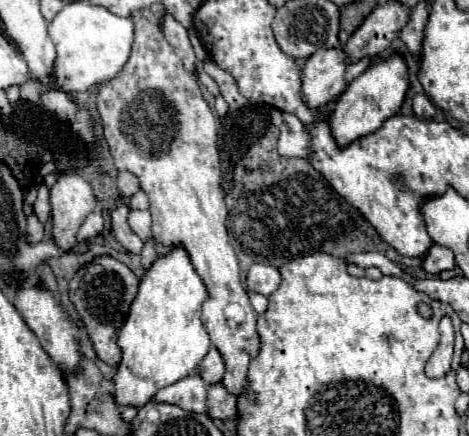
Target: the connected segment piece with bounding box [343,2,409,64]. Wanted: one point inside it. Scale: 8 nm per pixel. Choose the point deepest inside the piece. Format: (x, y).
(383, 24)

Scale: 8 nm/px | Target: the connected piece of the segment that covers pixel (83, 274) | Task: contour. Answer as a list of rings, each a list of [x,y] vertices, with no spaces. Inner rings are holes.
[[[111,256],[95,258],[91,264],[83,266],[69,282],[69,298],[77,308],[81,320],[85,322],[85,328],[89,332],[97,356],[109,366],[119,366],[121,362],[121,348],[117,346],[115,340],[119,326],[125,322],[129,306],[137,294],[137,286],[139,286],[137,276],[123,262]]]

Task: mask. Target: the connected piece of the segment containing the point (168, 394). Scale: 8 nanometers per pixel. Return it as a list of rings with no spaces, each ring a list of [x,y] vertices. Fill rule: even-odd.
[[[199,374],[187,376],[171,386],[161,388],[155,398],[155,402],[165,402],[165,404],[175,404],[183,410],[189,412],[199,412],[199,414],[209,414],[207,406],[207,384]]]

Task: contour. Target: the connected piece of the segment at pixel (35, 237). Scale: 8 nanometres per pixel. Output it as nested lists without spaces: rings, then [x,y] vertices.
[[[31,214],[31,216],[27,218],[27,242],[29,242],[29,244],[35,244],[35,242],[39,242],[41,238],[43,238],[43,226],[41,226],[41,222],[37,220],[37,216]]]

